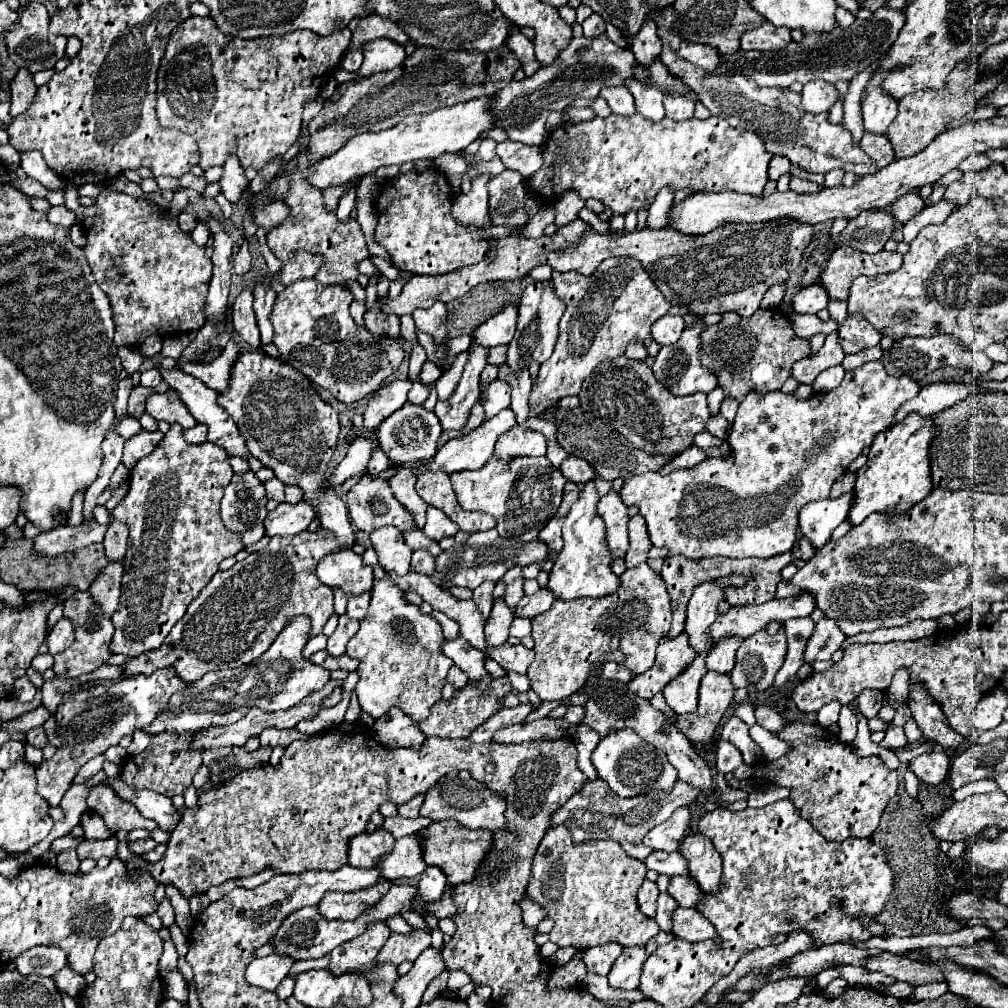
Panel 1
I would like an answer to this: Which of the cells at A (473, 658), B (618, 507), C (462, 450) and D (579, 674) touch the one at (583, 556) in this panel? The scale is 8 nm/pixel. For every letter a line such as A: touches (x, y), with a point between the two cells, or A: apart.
A: apart
B: touches (605, 527)
C: apart
D: touches (590, 596)

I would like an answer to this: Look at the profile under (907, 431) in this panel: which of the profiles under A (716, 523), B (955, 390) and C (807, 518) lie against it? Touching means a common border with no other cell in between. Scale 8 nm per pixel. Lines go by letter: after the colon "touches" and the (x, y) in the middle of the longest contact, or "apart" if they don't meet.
A: touches (880, 433)
B: touches (913, 412)
C: touches (852, 504)

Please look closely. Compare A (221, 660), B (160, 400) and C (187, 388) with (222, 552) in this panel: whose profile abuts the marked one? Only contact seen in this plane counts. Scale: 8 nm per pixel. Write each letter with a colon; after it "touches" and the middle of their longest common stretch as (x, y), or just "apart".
A: touches (177, 621)
B: touches (178, 425)
C: touches (218, 446)

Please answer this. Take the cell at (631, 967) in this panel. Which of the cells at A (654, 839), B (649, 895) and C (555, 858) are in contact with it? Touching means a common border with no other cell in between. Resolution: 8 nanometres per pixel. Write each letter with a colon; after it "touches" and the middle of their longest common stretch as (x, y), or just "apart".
A: apart
B: apart
C: touches (634, 945)

